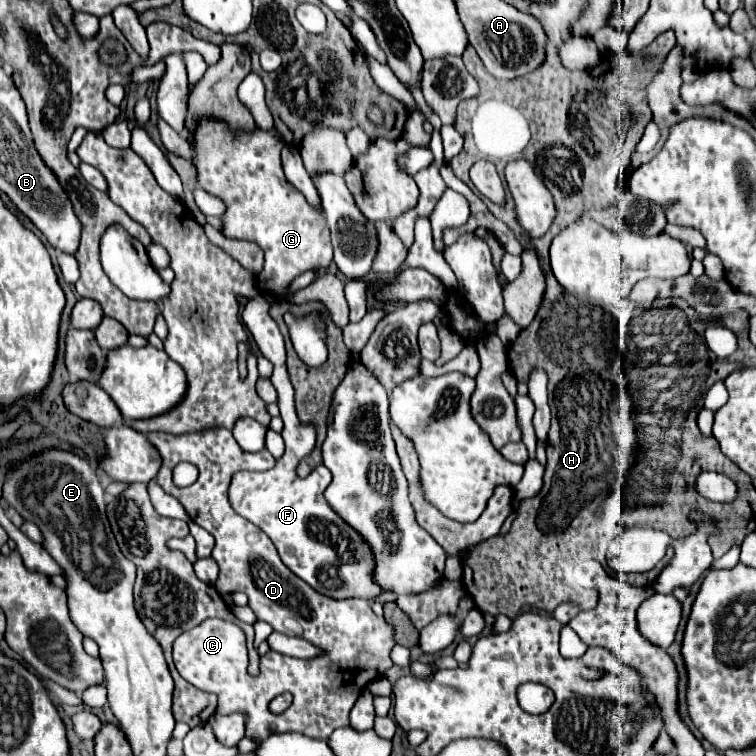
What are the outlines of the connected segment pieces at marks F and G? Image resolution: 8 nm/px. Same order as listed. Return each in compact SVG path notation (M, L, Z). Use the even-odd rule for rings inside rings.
M286 364L274 366L274 374L272 374L272 384L278 392L278 408L280 408L280 416L284 420L284 430L282 430L282 438L286 442L286 452L284 456L276 462L276 466L272 470L266 472L236 472L232 476L230 488L228 488L228 500L230 506L244 518L248 518L250 522L258 524L274 542L282 562L298 576L302 578L306 584L310 584L316 592L342 600L342 598L364 598L364 600L372 600L376 598L382 588L378 588L372 578L372 554L368 550L368 546L364 544L364 540L360 540L358 532L354 532L352 528L348 528L348 524L344 524L344 520L340 520L340 516L336 516L336 512L332 512L332 508L326 504L322 492L324 488L330 484L330 470L328 468L316 468L308 478L298 478L296 476L296 466L298 462L308 456L314 446L316 446L316 428L314 424L304 424L294 410L294 388L286 370Z
M198 118L194 132L180 132L192 148L192 164L196 166L198 184L226 204L220 232L230 240L250 240L264 250L264 268L256 274L262 294L280 302L292 296L290 284L308 268L328 268L332 264L330 230L320 208L306 202L282 172L280 150L284 138L272 130L238 132L222 118Z

